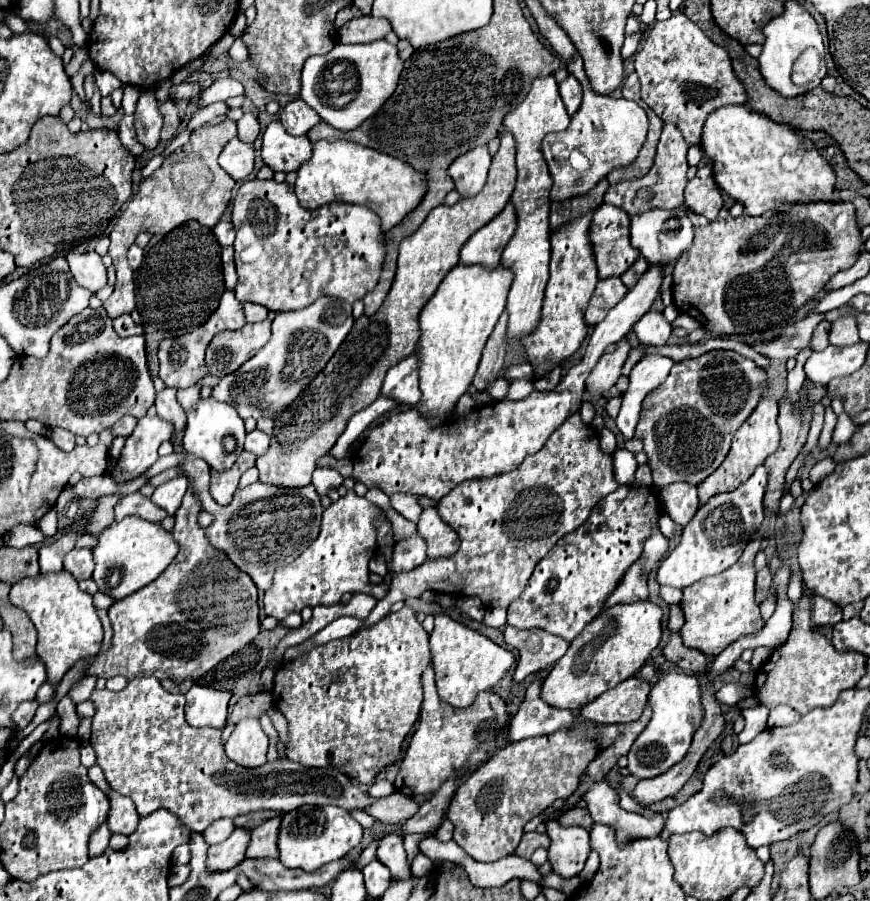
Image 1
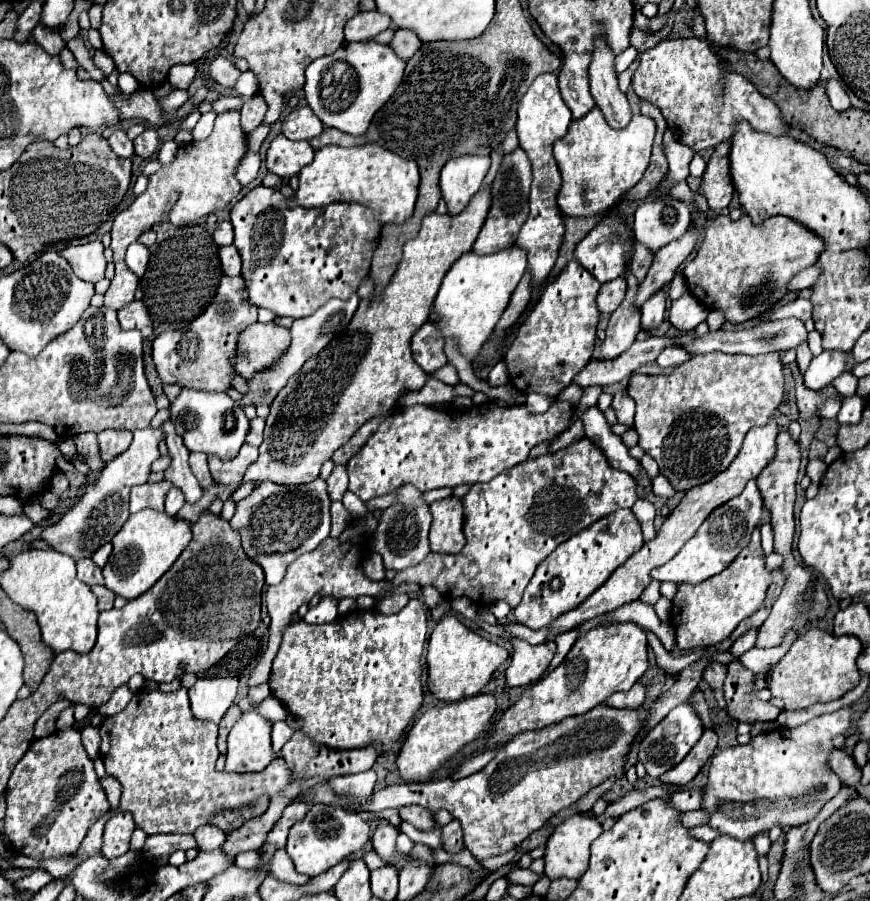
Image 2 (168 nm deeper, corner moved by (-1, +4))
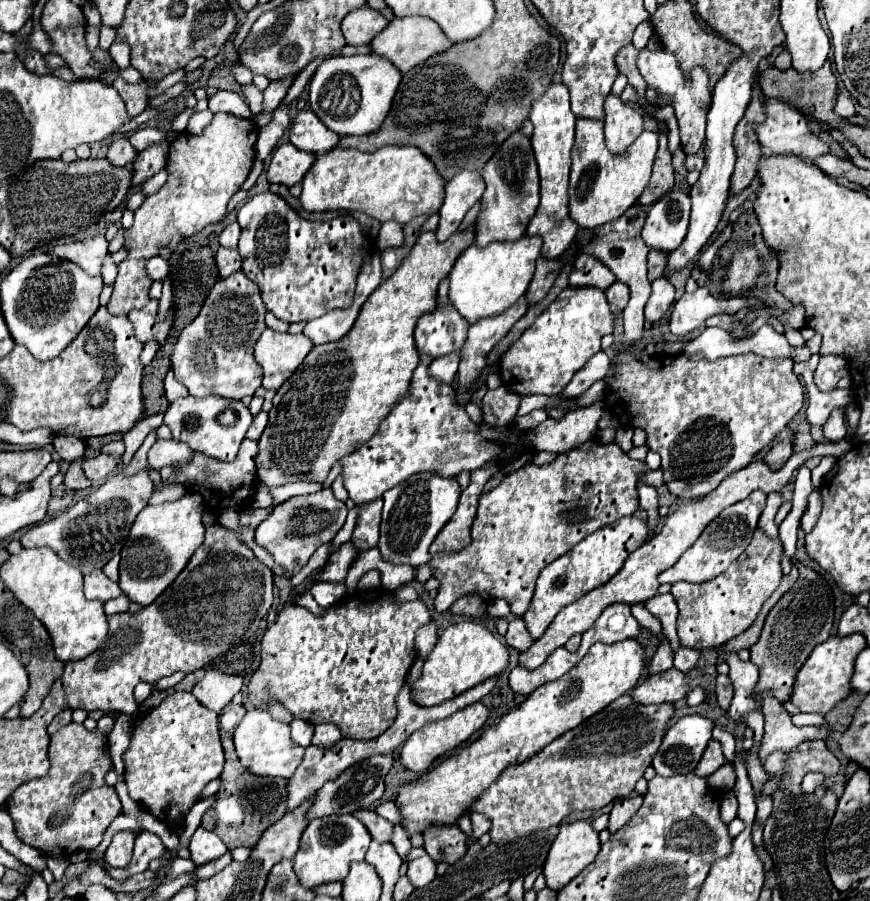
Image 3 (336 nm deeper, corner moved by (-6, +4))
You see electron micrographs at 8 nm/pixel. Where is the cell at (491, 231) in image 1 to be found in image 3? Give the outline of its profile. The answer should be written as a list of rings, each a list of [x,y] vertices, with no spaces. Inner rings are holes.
[[[512,134],[504,144],[496,150],[496,156],[488,160],[482,170],[486,192],[482,196],[482,208],[476,218],[476,246],[484,248],[490,242],[514,242],[526,234],[528,220],[534,216],[538,208],[538,168],[534,160],[534,152],[530,146],[530,138],[524,134]]]

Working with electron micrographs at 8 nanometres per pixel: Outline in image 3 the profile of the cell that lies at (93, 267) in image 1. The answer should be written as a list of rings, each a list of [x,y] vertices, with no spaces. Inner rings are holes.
[[[100,234],[94,238],[82,240],[82,242],[54,244],[54,246],[50,246],[50,254],[78,264],[88,276],[100,276],[104,258],[108,256],[108,242]]]

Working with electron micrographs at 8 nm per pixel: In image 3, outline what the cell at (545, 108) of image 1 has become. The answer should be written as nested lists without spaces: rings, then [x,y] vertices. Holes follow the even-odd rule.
[[[562,82],[546,86],[544,94],[532,102],[530,122],[534,124],[532,150],[540,170],[540,206],[528,224],[526,234],[542,238],[542,256],[556,260],[576,238],[578,226],[568,216],[568,172],[570,172],[570,148],[574,144],[576,116],[570,110],[568,88]]]

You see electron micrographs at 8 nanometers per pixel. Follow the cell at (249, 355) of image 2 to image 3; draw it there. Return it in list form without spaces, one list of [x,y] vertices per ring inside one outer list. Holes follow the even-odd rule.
[[[266,328],[254,344],[254,358],[264,370],[262,386],[278,390],[302,364],[312,346],[304,334],[282,334]]]

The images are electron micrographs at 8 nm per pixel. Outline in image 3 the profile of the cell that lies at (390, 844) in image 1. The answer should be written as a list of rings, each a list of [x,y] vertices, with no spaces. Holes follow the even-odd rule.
[[[360,810],[360,812],[354,812],[362,824],[368,828],[368,832],[372,834],[374,840],[378,842],[390,842],[392,840],[392,834],[394,834],[394,824],[388,822],[386,818],[378,816],[376,812],[372,810]]]

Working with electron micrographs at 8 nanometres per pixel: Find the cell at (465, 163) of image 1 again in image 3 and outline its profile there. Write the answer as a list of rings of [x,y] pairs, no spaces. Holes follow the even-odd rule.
[[[462,170],[452,176],[446,184],[446,196],[440,206],[440,224],[436,228],[436,238],[444,242],[454,234],[464,218],[464,214],[482,198],[484,180],[478,170]]]

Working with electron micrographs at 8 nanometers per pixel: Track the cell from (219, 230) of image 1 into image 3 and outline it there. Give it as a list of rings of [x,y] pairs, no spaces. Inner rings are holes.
[[[234,222],[234,224],[228,224],[220,236],[218,236],[218,242],[220,246],[224,248],[236,248],[238,246],[238,238],[240,238],[240,226]]]

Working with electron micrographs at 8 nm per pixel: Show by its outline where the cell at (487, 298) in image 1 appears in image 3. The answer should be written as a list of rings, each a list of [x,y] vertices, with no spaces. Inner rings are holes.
[[[522,236],[516,242],[492,242],[488,248],[478,248],[472,244],[460,254],[450,272],[450,302],[470,324],[504,312],[526,292],[534,274],[534,262],[540,256],[540,248],[542,240],[538,236]]]

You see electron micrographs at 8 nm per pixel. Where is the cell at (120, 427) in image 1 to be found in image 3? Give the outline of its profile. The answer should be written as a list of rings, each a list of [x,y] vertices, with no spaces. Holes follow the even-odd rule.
[[[100,454],[94,460],[84,460],[84,468],[86,468],[86,478],[92,482],[104,480],[108,474],[112,474],[118,466],[122,464],[122,458],[116,458],[114,454]]]

